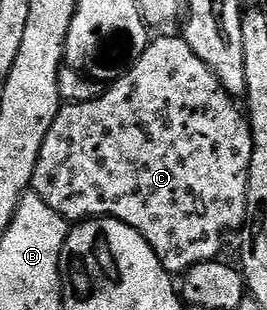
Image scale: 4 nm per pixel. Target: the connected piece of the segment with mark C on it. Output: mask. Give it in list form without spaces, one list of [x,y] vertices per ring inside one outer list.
[[[154,37],[149,45],[145,47],[143,56],[134,66],[124,71],[95,100],[87,104],[62,105],[60,112],[55,116],[55,124],[51,124],[51,132],[43,140],[43,148],[39,152],[39,160],[35,164],[35,176],[31,187],[32,193],[38,194],[47,204],[47,208],[55,208],[59,216],[63,216],[65,221],[76,224],[85,221],[87,218],[113,218],[117,222],[127,224],[151,244],[151,248],[159,256],[163,268],[174,276],[183,276],[195,264],[212,262],[218,257],[221,245],[225,242],[225,237],[232,230],[240,231],[245,224],[245,213],[247,212],[247,180],[249,179],[249,165],[251,164],[251,128],[246,111],[235,103],[234,95],[228,94],[223,88],[223,84],[191,52],[191,44],[185,42],[184,37],[177,38],[157,38]]]

